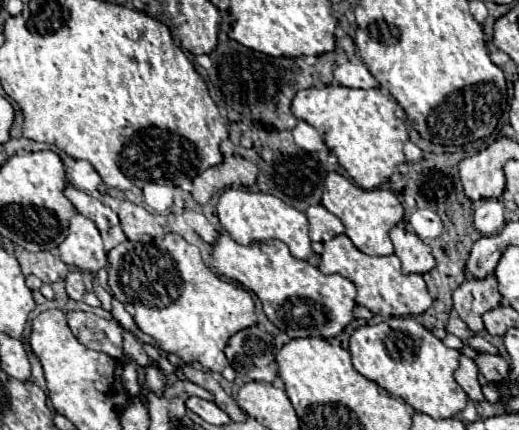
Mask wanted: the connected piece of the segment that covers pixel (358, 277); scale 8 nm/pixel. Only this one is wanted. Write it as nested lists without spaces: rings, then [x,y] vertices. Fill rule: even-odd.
[[[337,235],[329,243],[325,243],[325,251],[321,255],[319,271],[329,275],[337,273],[353,281],[357,287],[355,303],[367,307],[371,313],[381,317],[405,317],[405,315],[419,315],[431,307],[431,295],[425,287],[421,275],[403,275],[401,261],[395,255],[389,257],[369,257],[361,253],[347,235]]]

